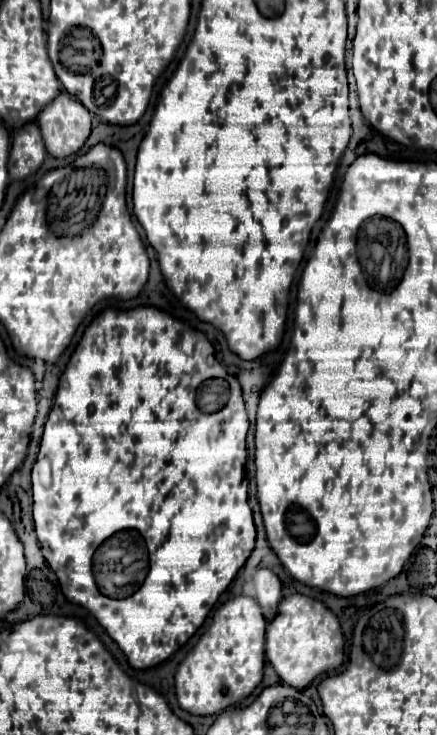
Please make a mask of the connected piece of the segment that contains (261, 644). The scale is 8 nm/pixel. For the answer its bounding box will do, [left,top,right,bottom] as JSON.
[175,595,267,715]

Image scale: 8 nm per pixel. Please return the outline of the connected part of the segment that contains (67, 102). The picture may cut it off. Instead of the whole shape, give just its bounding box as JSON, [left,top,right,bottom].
[37,91,91,159]

